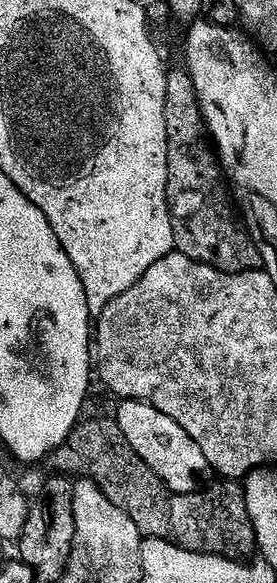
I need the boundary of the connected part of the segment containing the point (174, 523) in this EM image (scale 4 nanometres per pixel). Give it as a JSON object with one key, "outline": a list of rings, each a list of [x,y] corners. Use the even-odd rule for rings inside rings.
{"outline":[[[95,418],[92,422],[88,420],[80,421],[75,427],[75,431],[65,439],[59,447],[49,456],[49,463],[56,475],[66,476],[72,480],[87,478],[93,484],[97,484],[137,524],[140,534],[144,539],[156,538],[165,540],[169,544],[179,546],[183,550],[191,550],[195,554],[216,554],[219,558],[228,558],[234,562],[241,562],[250,559],[251,553],[256,553],[257,543],[255,541],[255,529],[253,520],[249,516],[247,507],[247,497],[243,491],[243,486],[235,480],[220,481],[220,486],[206,487],[207,494],[196,492],[194,494],[175,494],[160,480],[133,452],[129,440],[125,440],[125,432],[121,432],[118,421],[111,418]]]}

